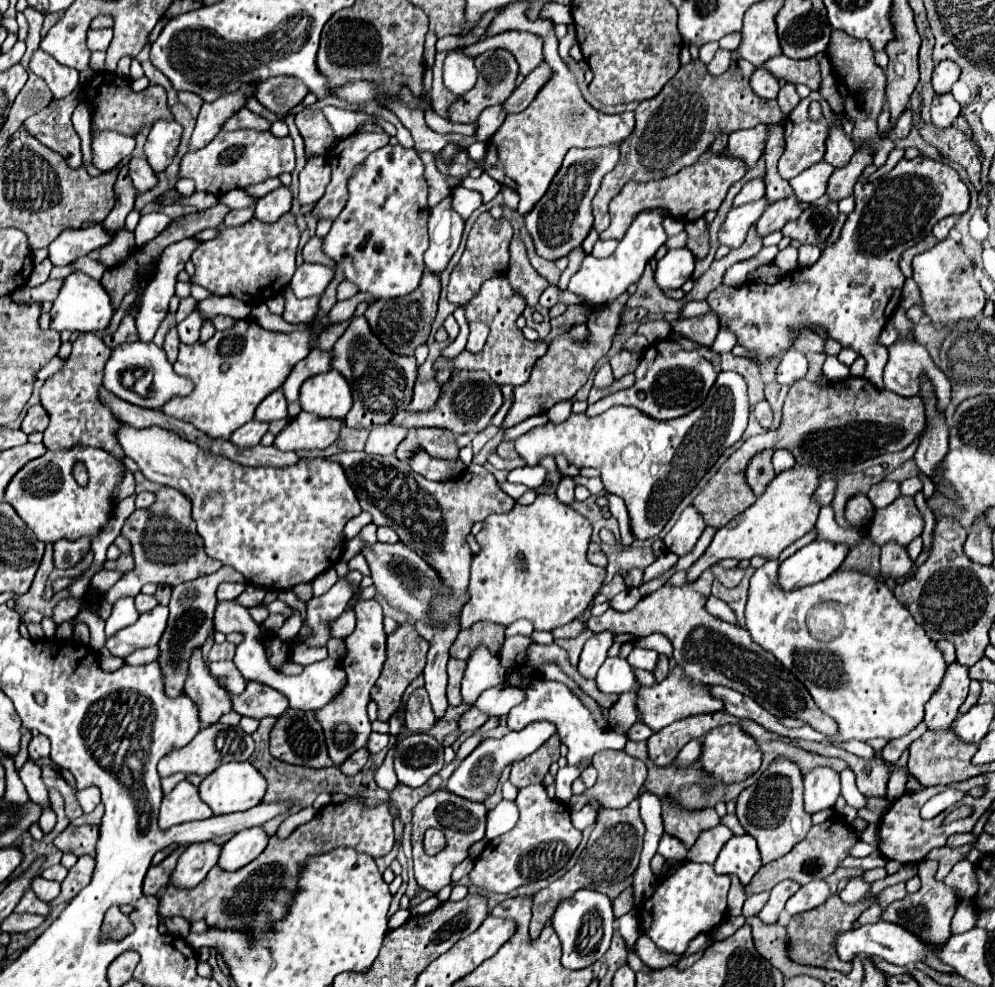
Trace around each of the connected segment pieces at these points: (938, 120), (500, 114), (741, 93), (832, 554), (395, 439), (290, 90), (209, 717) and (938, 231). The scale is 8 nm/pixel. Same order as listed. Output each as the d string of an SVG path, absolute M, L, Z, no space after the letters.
M946 93L946 95L936 95L932 101L932 123L936 127L950 127L954 123L954 119L960 115L960 105L956 103L956 99Z
M500 105L496 107L488 107L480 113L478 117L478 131L476 131L476 139L478 141L486 141L490 135L494 135L498 131L498 127L502 125L506 113L502 111Z
M736 51L732 53L728 71L720 77L710 75L702 61L690 61L680 67L676 77L654 99L642 101L636 107L636 127L622 143L620 161L610 173L604 175L598 195L592 199L594 227L598 231L604 231L610 225L608 203L628 181L636 179L644 183L650 179L662 179L694 165L722 133L730 135L732 131L750 129L760 123L782 123L784 113L780 111L778 101L760 99L752 91L749 80L755 69Z
M812 541L792 557L782 561L778 569L778 587L784 591L814 585L832 575L846 557L848 547L830 541Z
M390 423L380 425L370 431L364 451L370 455L394 455L396 447L400 445L400 439L404 439L404 435L406 435L404 427L392 427Z
M272 77L256 83L256 99L276 115L284 115L286 111L296 107L306 93L308 87L304 87L300 79L292 77Z
M196 647L196 651L192 651L190 655L190 667L188 667L188 679L184 681L184 693L192 697L192 701L198 705L202 727L216 723L222 715L232 711L230 693L224 691L216 683L216 679L210 675L202 659L200 647Z
M944 217L942 221L938 221L938 223L934 225L932 235L934 235L938 241L946 239L946 237L948 237L948 231L954 227L954 223L956 223L956 217Z

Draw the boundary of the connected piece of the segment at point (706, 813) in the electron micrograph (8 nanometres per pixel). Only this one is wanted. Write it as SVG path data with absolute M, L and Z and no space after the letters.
M664 795L662 799L662 817L664 817L664 831L682 839L688 847L698 839L698 833L716 827L720 823L718 813L714 807L704 807L704 809L686 809L680 807L674 799L668 799Z

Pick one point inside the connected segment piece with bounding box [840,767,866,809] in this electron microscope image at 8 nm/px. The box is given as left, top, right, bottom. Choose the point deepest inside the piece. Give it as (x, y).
(853, 797)

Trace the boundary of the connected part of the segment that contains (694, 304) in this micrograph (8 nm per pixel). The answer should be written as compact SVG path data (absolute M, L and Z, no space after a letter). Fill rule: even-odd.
M688 301L688 303L682 307L682 311L680 311L680 317L704 315L704 313L708 313L708 311L712 311L712 309L706 305L706 301Z

